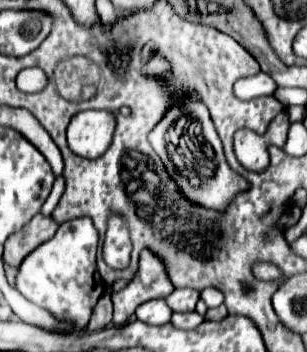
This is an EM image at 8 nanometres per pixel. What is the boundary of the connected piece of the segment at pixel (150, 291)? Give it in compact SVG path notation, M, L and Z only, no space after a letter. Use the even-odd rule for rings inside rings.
M143 250L135 278L121 292L113 292L113 324L123 326L135 314L137 306L153 298L167 298L171 290L173 286L161 260L149 250Z

